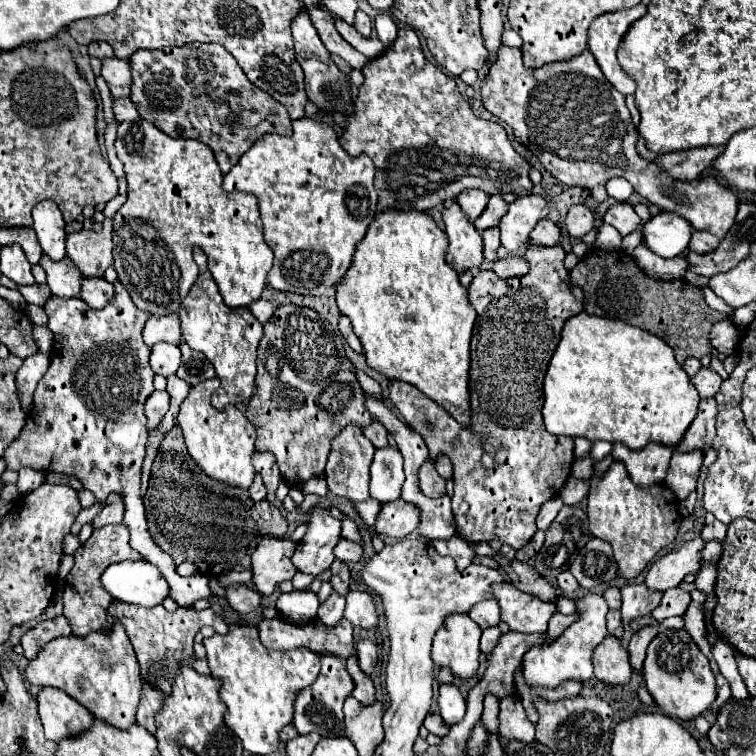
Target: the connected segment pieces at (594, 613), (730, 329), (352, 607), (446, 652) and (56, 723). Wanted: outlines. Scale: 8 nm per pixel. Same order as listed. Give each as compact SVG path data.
M587 593L585 597L579 597L575 601L575 613L579 619L571 623L555 641L547 645L533 645L525 655L523 655L523 665L521 665L521 675L529 687L539 685L547 689L557 689L565 681L581 681L587 683L593 677L593 665L591 665L591 655L593 649L607 637L605 629L605 615L609 607L605 603L605 597L601 593Z
M729 319L719 321L711 329L711 343L717 351L733 351L737 345L737 339L739 339L739 331L735 329L735 325Z
M361 591L347 593L345 619L361 629L373 629L377 625L377 611L369 593L361 593Z
M453 613L433 639L433 661L447 667L457 679L471 679L479 669L481 629L467 615Z
M45 687L37 693L39 703L39 717L45 727L45 737L49 741L63 741L67 737L77 737L85 733L93 723L95 717L75 699L71 699L65 691L55 687Z

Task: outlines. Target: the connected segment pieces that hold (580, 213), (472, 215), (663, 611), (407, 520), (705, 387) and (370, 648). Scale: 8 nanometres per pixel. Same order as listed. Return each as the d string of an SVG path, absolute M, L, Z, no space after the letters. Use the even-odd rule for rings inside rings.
M573 205L565 217L565 227L571 237L583 237L593 229L593 213L585 205Z
M465 189L465 193L459 193L455 201L461 207L461 211L471 221L475 221L483 213L483 209L485 209L485 205L489 201L489 195L485 191L481 191L481 189Z
M677 587L671 589L669 593L663 595L661 605L657 605L657 609L653 611L653 619L655 619L655 621L663 621L663 619L667 619L667 617L685 613L685 609L687 609L687 605L689 605L689 599L691 599L689 593L679 591Z
M401 499L385 503L375 523L377 533L393 539L403 539L411 535L415 529L417 529L417 509L413 509L413 505L405 505L405 501Z
M701 367L701 371L691 379L691 383L697 387L701 399L709 399L709 397L715 397L723 379L709 367Z
M363 639L357 643L357 659L361 665L361 671L365 675L371 675L377 665L377 645L369 639Z

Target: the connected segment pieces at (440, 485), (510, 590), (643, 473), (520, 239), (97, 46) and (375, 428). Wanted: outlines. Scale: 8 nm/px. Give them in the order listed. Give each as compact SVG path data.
M425 461L425 465L421 465L419 469L419 489L423 495L431 497L431 499L437 499L445 493L445 485L447 481L435 471L435 465L433 461Z
M511 581L493 585L493 595L501 605L501 621L509 625L511 631L519 633L545 633L555 605L543 601L535 595L519 591Z
M613 443L611 455L615 461L625 463L635 485L653 485L665 479L673 449L665 445L647 445L645 449L633 451L621 443Z
M525 195L517 197L513 203L509 203L507 213L501 217L499 229L501 229L501 245L507 251L519 249L535 223L547 215L549 207L547 201L539 195Z
M91 43L89 45L89 55L91 57L97 57L97 59L111 59L111 57L115 57L113 55L113 49L109 47L109 45L105 45L105 43Z
M375 421L373 425L369 427L363 427L363 435L375 445L375 447L387 447L387 429Z

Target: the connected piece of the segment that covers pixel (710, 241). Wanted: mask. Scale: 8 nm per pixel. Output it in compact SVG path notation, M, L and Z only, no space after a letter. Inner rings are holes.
M693 231L691 241L689 241L689 251L695 253L711 253L713 249L719 247L719 239L707 231Z

